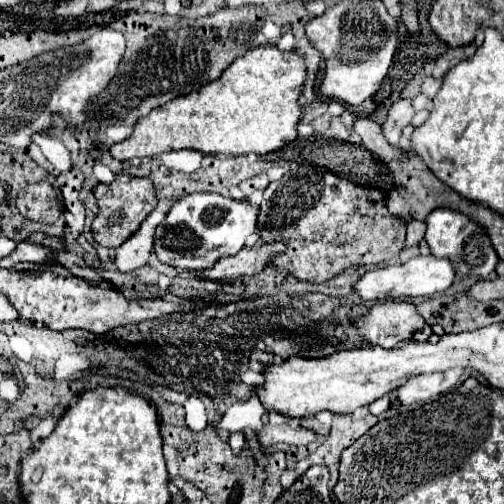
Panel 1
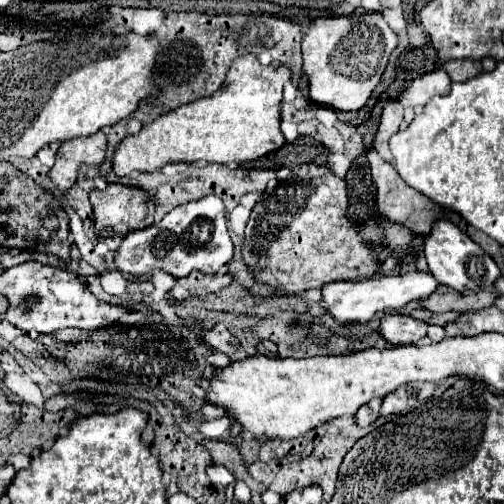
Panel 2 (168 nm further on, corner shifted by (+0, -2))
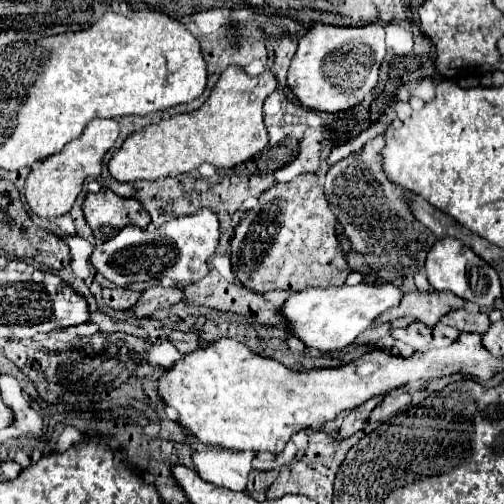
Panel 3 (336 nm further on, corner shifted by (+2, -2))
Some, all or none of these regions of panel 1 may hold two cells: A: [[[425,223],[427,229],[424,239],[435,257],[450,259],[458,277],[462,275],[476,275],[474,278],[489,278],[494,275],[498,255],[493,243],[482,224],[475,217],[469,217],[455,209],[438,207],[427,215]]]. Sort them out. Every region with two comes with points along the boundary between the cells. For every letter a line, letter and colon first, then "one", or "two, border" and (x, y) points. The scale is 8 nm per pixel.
A: one

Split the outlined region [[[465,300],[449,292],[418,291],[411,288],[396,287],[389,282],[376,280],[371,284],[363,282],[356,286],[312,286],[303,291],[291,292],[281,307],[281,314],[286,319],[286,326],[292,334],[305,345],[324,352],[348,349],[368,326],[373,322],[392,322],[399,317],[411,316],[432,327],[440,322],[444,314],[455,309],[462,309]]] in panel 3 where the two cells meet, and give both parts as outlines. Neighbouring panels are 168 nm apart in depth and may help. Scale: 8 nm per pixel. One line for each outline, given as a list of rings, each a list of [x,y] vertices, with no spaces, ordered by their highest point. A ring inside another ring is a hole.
[[[376,280],[371,284],[363,282],[356,286],[312,286],[303,291],[291,292],[281,307],[286,326],[305,345],[324,352],[348,349],[368,326],[376,322],[388,309],[397,306],[405,289],[389,282]]]
[[[411,288],[405,291],[400,303],[388,309],[377,317],[376,323],[392,322],[399,317],[411,316],[432,327],[440,322],[444,314],[451,313],[455,309],[462,309],[465,300],[449,292],[436,292],[434,288],[430,291],[418,291]]]

